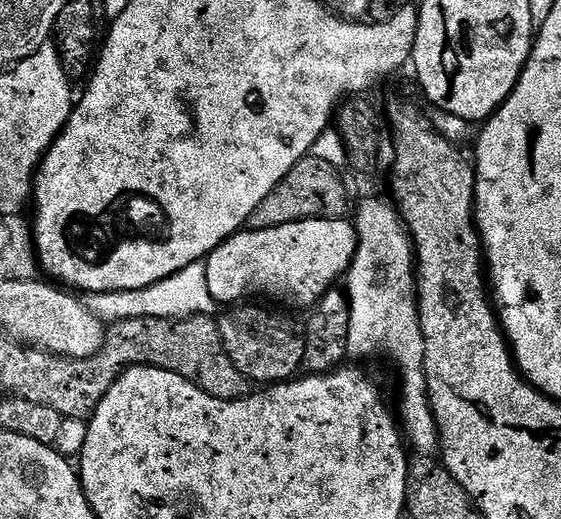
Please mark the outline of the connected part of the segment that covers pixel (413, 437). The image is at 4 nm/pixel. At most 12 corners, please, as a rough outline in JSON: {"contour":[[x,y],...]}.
{"contour":[[391,202],[354,218],[348,354],[400,370],[403,434],[440,446],[412,236]]}

